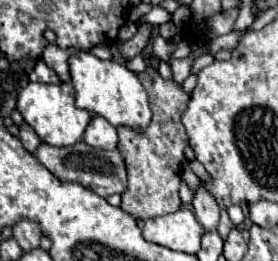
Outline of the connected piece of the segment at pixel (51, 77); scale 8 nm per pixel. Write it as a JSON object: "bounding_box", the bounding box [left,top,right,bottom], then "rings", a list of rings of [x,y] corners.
{"bounding_box":[31,59,61,83],"rings":[[[43,59],[37,61],[37,65],[35,65],[33,73],[31,73],[31,81],[41,81],[41,83],[61,83],[59,75],[57,75],[51,67],[47,67]]]}

